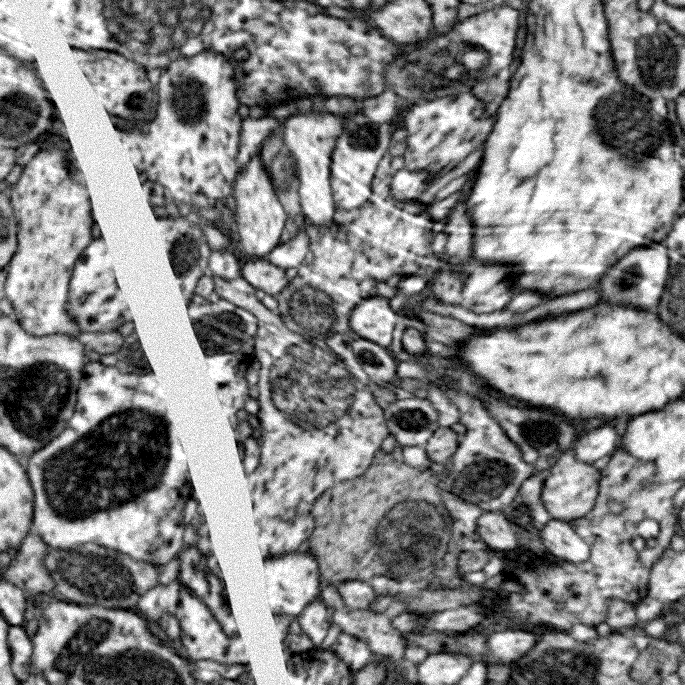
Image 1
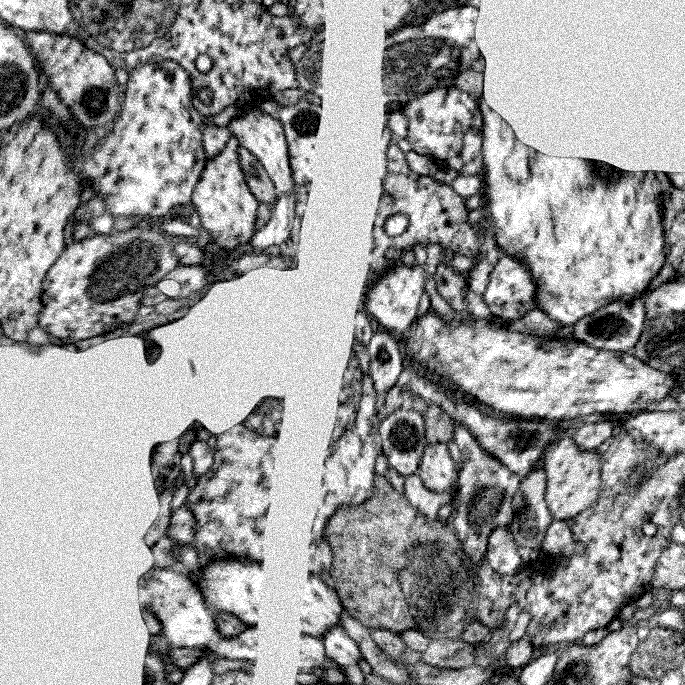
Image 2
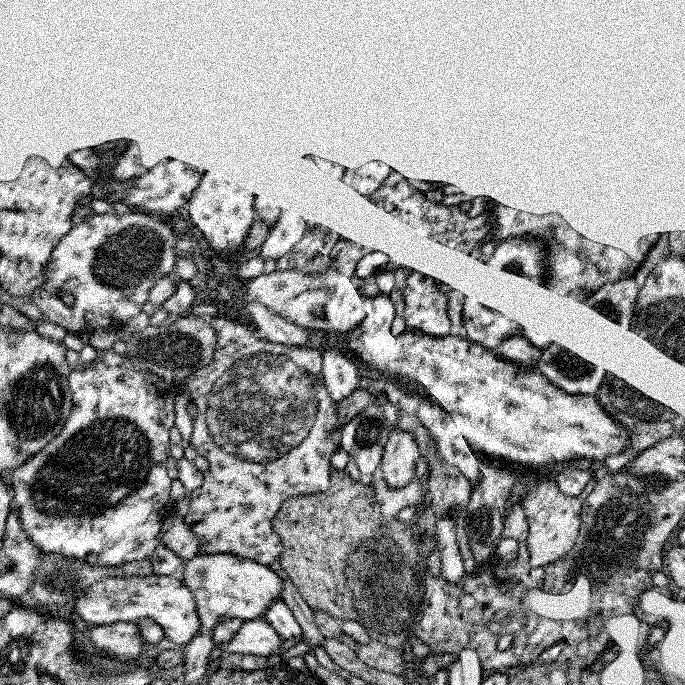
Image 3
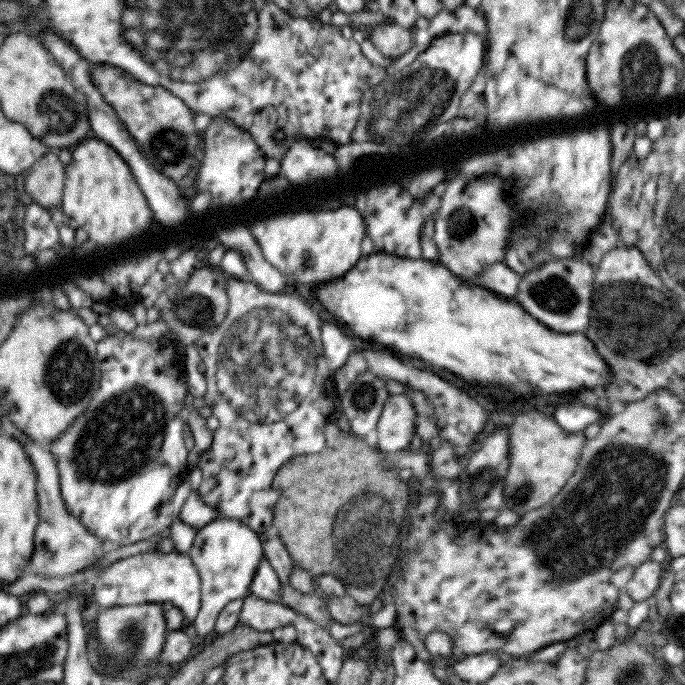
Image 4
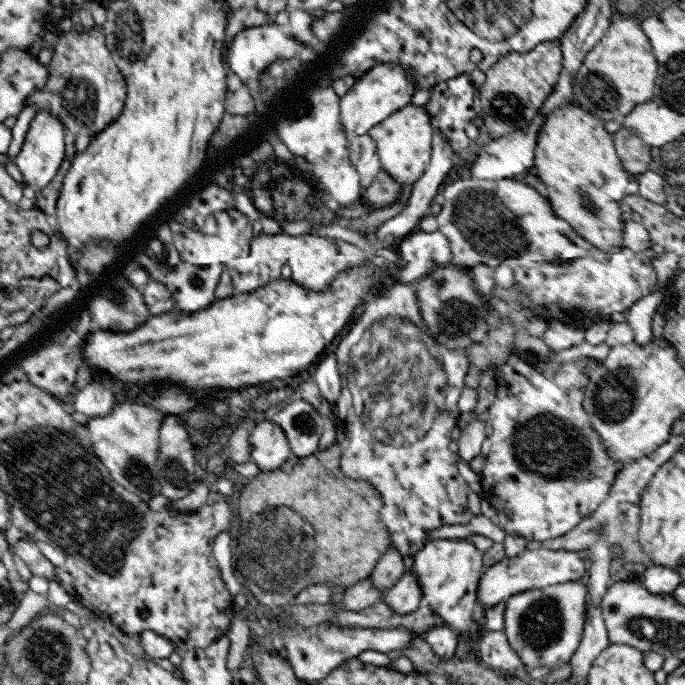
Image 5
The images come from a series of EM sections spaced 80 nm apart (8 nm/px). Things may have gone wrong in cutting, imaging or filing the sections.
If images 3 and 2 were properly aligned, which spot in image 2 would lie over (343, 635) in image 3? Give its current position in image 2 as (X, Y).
(400, 643)

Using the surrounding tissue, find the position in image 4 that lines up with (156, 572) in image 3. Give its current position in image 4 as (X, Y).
(170, 549)

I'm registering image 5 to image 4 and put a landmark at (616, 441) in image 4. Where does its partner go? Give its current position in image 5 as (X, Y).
(58, 428)

